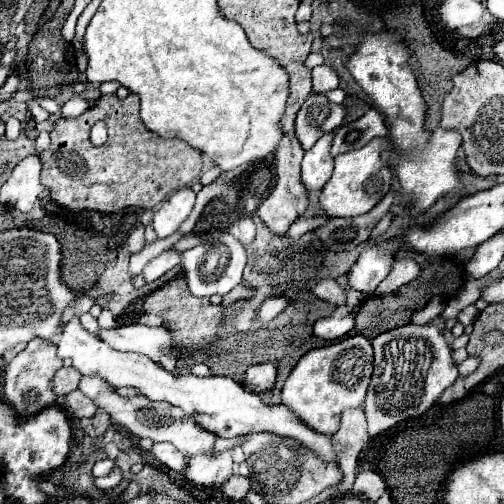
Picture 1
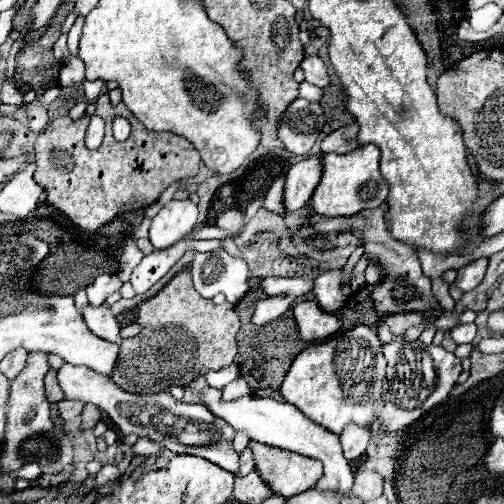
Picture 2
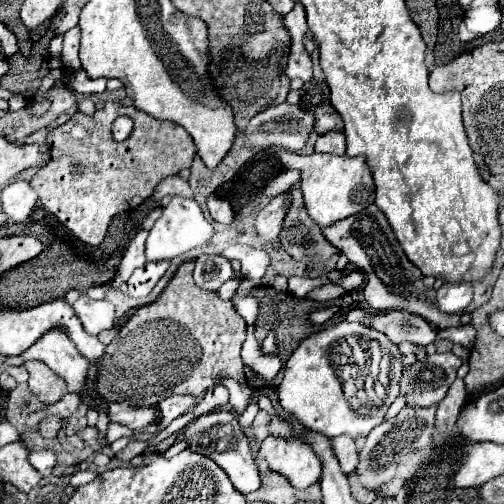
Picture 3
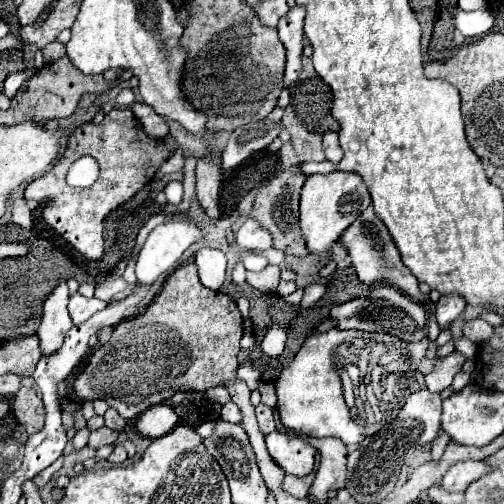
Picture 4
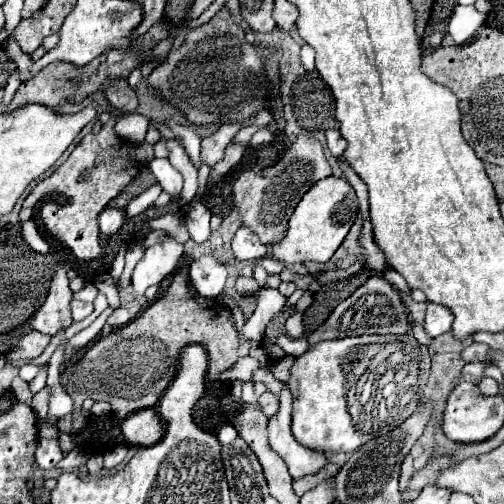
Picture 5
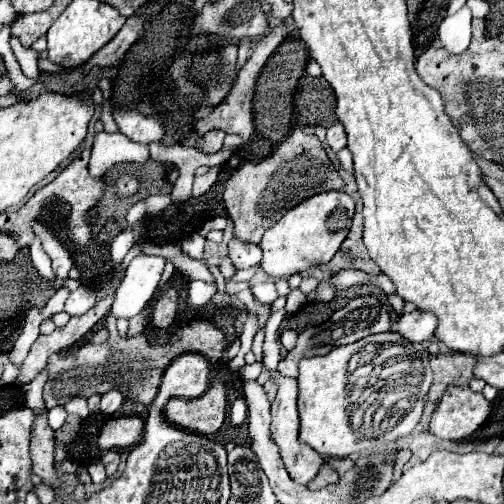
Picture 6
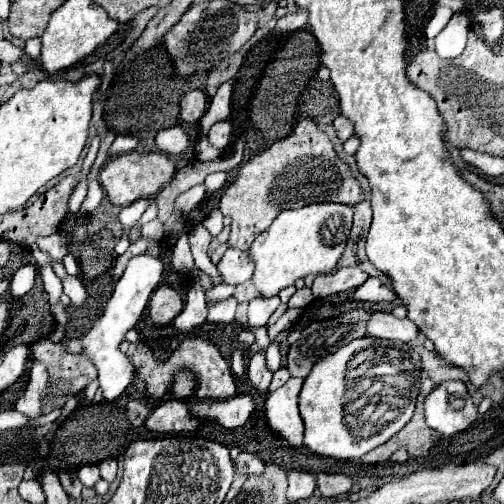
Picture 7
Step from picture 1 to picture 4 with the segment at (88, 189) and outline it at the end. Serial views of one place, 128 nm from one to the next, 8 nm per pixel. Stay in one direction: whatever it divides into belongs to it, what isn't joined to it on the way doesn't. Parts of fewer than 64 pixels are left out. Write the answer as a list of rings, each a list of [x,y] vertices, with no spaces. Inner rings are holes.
[[[112,108],[100,124],[86,122],[78,126],[66,144],[66,150],[62,158],[56,162],[52,170],[48,170],[44,176],[32,180],[24,192],[28,200],[38,200],[42,204],[46,202],[58,202],[58,214],[60,208],[66,206],[64,200],[68,200],[68,218],[70,218],[70,244],[88,260],[100,260],[104,252],[104,232],[102,222],[104,218],[116,210],[120,204],[128,202],[138,190],[142,190],[158,172],[158,168],[174,154],[174,150],[164,140],[150,138],[142,124],[134,118],[132,110],[128,108]],[[82,156],[92,156],[100,166],[98,180],[88,188],[72,188],[66,184],[66,170],[70,164]],[[90,192],[90,198],[84,198],[84,194]],[[86,218],[86,232],[80,232]]]

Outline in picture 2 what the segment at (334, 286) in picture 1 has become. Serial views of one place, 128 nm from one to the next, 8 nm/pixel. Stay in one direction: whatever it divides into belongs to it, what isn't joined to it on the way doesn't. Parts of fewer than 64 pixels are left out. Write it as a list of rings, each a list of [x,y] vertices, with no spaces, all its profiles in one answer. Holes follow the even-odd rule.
[[[266,278],[262,280],[262,290],[268,296],[292,296],[294,300],[298,296],[304,296],[312,292],[314,280],[308,278]]]

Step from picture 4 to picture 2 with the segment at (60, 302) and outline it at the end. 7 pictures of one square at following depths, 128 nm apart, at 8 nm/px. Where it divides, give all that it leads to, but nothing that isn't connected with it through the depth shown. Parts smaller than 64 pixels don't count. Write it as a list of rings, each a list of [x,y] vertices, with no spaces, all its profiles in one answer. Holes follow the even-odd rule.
[[[64,364],[58,370],[58,380],[68,400],[82,400],[98,406],[102,412],[106,412],[112,418],[112,422],[120,428],[122,434],[146,436],[166,446],[174,454],[200,456],[228,472],[236,472],[240,466],[240,458],[232,448],[232,440],[234,440],[232,426],[212,416],[212,412],[208,412],[202,404],[178,402],[172,398],[170,392],[130,394],[118,388],[116,384],[112,384],[110,376],[98,374],[92,368],[84,368],[84,366]]]

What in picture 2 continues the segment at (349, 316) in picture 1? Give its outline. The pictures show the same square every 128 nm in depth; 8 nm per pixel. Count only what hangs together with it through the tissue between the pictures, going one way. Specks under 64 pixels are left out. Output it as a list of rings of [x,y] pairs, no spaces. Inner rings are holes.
[[[300,302],[294,306],[294,318],[300,330],[300,338],[304,342],[322,342],[330,334],[338,332],[342,322],[334,316],[324,312],[318,302]]]

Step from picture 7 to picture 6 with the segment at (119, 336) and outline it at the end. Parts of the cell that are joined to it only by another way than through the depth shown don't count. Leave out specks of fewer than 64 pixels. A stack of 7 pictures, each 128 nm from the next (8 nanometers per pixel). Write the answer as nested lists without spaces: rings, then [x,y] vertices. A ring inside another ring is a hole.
[[[136,256],[128,264],[126,276],[114,296],[112,314],[116,318],[132,318],[152,300],[160,282],[166,258],[162,256]],[[110,390],[110,392],[106,392],[104,396],[102,396],[102,412],[106,412],[106,414],[114,414],[120,406],[122,406],[122,394],[120,394],[120,390]]]

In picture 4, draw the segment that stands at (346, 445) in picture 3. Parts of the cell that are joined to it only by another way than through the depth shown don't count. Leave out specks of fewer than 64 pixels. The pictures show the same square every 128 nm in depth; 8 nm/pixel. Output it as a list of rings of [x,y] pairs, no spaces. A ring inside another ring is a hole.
[[[320,438],[316,440],[320,450],[320,468],[310,488],[310,496],[316,502],[328,500],[328,488],[344,488],[346,484],[346,456],[348,448],[340,438]]]

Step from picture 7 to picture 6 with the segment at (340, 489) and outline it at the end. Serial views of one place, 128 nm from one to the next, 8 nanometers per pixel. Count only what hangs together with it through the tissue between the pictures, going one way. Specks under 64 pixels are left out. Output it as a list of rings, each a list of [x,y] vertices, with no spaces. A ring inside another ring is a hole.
[[[324,464],[322,466],[322,470],[318,472],[318,476],[314,478],[314,480],[310,480],[310,484],[308,484],[308,488],[324,488],[324,486],[328,486],[328,484],[332,484],[332,482],[336,482],[339,480],[339,475],[332,466],[328,466],[328,464]]]

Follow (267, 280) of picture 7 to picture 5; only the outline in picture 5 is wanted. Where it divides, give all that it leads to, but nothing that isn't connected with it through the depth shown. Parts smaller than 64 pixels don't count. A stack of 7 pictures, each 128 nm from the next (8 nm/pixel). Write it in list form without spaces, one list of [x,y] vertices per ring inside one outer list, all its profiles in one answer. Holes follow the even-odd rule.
[[[332,174],[316,182],[298,202],[290,218],[288,234],[278,244],[270,244],[274,260],[280,260],[284,264],[306,262],[306,260],[328,262],[342,244],[342,240],[346,238],[346,234],[350,232],[356,216],[358,216],[358,198],[354,188],[344,178]]]

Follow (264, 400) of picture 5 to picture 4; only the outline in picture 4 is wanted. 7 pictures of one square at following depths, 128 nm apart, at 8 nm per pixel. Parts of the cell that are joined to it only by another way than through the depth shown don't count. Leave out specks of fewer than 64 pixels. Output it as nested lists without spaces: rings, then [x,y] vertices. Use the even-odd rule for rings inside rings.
[[[258,404],[256,406],[256,420],[258,420],[258,426],[264,434],[270,434],[274,428],[276,428],[276,422],[274,422],[274,414],[272,414],[272,408],[264,406],[264,404]]]

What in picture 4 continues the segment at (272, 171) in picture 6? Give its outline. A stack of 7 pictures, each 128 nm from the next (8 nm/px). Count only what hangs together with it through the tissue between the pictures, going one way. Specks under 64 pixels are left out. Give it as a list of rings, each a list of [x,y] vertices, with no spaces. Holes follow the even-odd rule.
[[[298,166],[282,172],[278,178],[274,178],[270,184],[266,184],[258,196],[256,204],[252,210],[252,218],[260,220],[274,236],[274,248],[282,250],[284,254],[294,254],[294,256],[306,256],[308,248],[304,246],[304,236],[298,226],[300,222],[300,212],[298,212],[298,198],[300,198],[300,188],[304,184],[306,176],[298,172]]]

